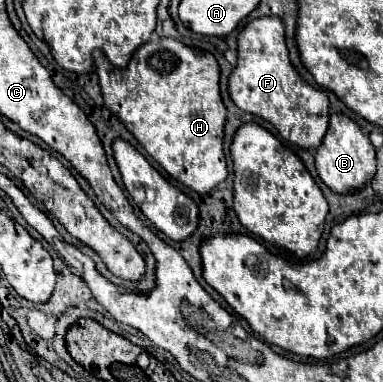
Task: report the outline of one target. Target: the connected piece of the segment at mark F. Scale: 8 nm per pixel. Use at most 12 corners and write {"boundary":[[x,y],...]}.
{"boundary":[[282,18],[238,34],[232,102],[318,148],[330,102],[294,70]]}

